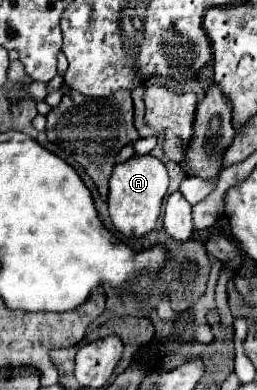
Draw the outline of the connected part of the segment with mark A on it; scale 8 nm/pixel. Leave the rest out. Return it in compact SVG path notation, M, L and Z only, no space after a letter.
M146 154L134 156L124 164L116 164L110 176L110 190L108 190L108 212L112 226L124 238L142 238L156 228L158 216L162 212L162 200L168 188L168 172L164 162Z

